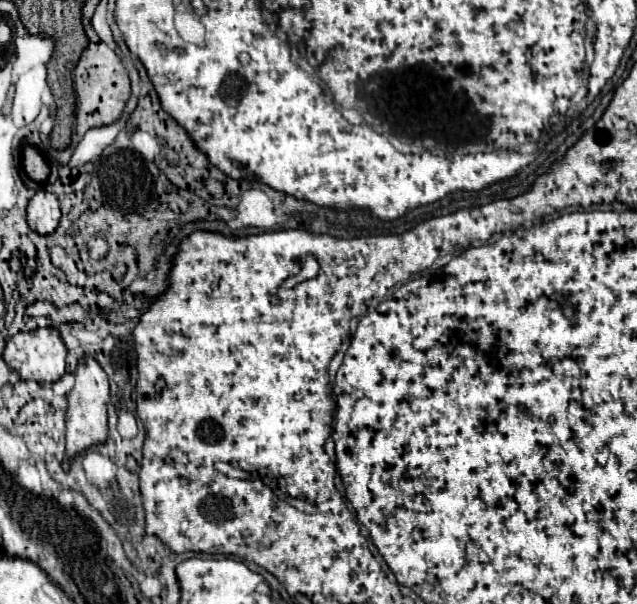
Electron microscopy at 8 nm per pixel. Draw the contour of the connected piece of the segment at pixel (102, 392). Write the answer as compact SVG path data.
M84 355L78 361L76 367L76 383L72 387L72 391L68 393L68 413L66 413L66 459L64 459L64 467L68 467L70 459L74 455L78 455L80 451L84 451L86 447L94 445L94 443L102 443L106 441L108 435L108 425L106 425L106 405L110 401L110 385L108 385L108 375L102 369L102 365Z

